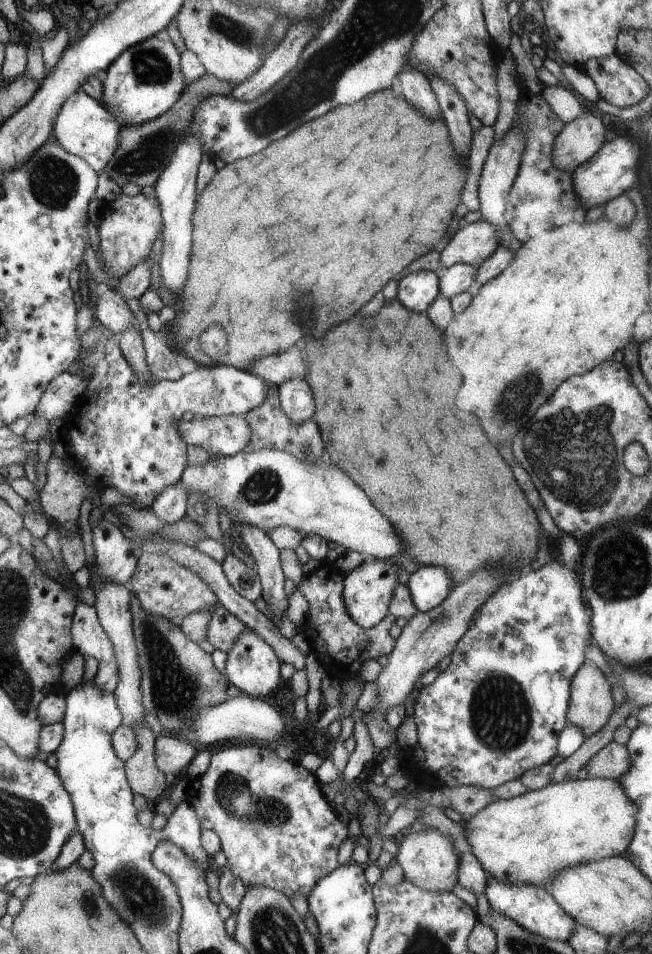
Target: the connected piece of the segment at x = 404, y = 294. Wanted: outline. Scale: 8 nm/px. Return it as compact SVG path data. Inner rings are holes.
M431 270L412 271L397 283L397 299L417 313L425 312L441 293L439 274Z

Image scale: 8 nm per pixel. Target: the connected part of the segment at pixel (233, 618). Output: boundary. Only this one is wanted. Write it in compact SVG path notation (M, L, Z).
M220 605L215 608L211 616L211 621L207 628L207 640L216 649L227 653L235 645L235 642L239 640L239 636L243 633L244 628L248 630L248 627L244 627L242 621L235 614L232 614L231 611Z

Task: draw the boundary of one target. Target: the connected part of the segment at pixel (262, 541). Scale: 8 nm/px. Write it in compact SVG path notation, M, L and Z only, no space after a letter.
M240 523L237 528L237 538L249 548L249 554L254 556L254 570L260 577L262 585L261 597L265 600L271 613L268 618L278 627L282 612L287 610L289 601L284 591L284 577L280 564L280 549L270 540L267 532L254 525Z

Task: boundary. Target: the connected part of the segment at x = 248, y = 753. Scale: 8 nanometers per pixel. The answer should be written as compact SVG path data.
M258 745L232 746L232 748L224 748L224 750L212 754L208 770L200 778L189 780L186 796L186 800L194 807L195 813L199 817L199 823L203 828L212 829L218 834L221 840L221 850L226 855L230 870L238 878L241 878L247 886L264 885L272 887L284 893L288 898L292 898L297 894L308 896L313 886L316 886L316 883L321 878L336 870L337 866L340 866L336 856L338 854L338 847L349 836L347 824L339 817L332 803L326 799L326 796L322 792L322 784L316 778L315 773L304 769L300 765L300 762L281 759L274 750L274 746L269 748L259 747Z

